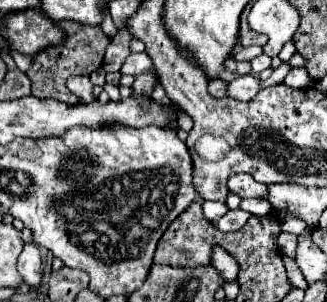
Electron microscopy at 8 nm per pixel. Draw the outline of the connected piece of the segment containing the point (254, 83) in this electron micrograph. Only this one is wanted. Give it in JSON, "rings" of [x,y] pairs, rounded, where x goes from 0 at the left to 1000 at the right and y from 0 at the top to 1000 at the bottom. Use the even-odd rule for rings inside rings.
{"rings":[[[743,248],[700,275],[694,315],[725,334],[768,334],[798,301],[798,262],[786,248]]]}

